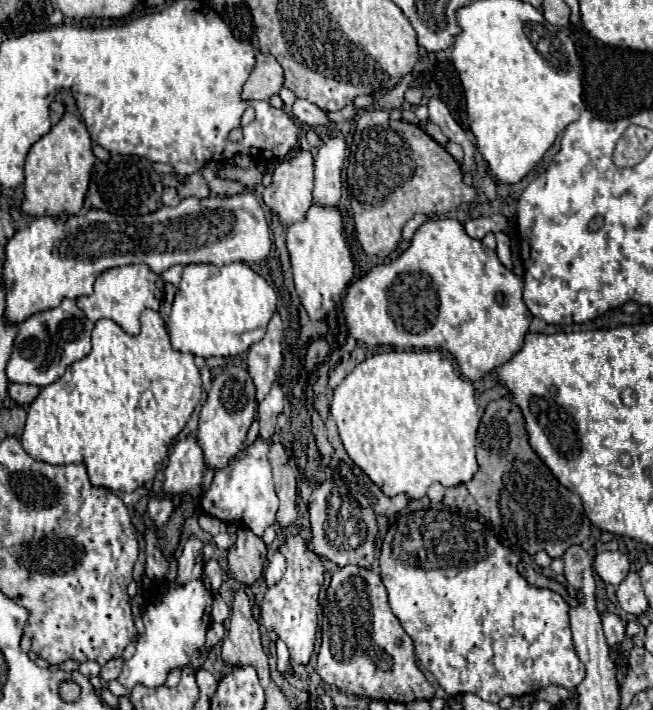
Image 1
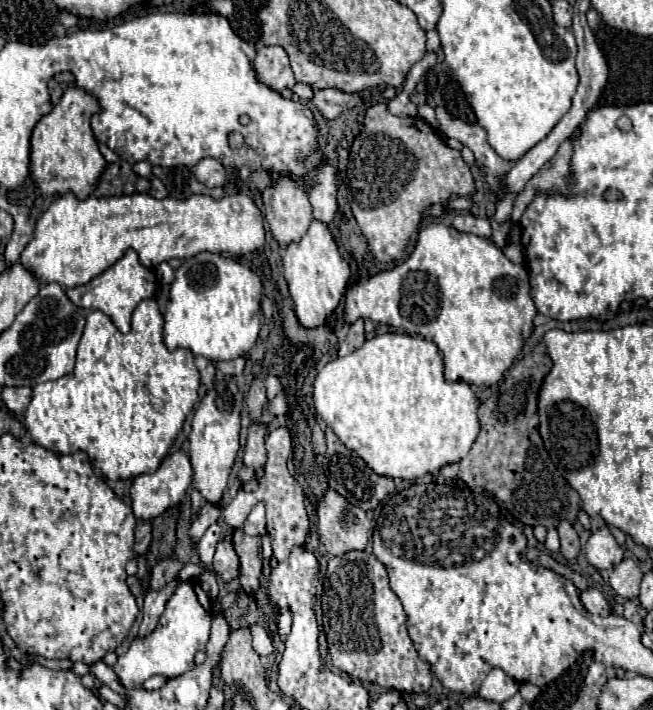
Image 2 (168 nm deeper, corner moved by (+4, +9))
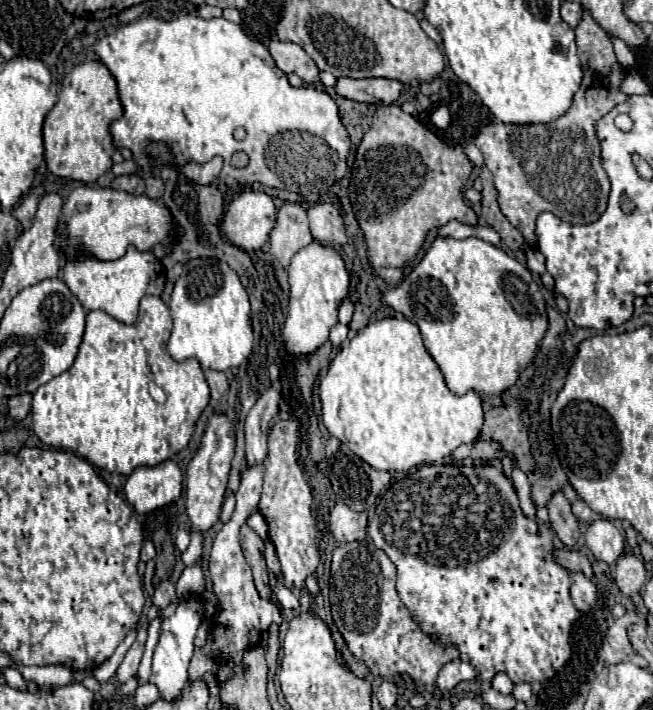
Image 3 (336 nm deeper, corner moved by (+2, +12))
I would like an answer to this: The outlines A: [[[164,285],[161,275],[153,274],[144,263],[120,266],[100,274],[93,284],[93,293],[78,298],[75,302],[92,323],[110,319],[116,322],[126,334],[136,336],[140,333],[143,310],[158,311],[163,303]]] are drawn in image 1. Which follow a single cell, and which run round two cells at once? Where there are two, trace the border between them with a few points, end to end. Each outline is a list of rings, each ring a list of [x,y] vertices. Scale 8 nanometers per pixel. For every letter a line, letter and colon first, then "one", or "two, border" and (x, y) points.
A: one

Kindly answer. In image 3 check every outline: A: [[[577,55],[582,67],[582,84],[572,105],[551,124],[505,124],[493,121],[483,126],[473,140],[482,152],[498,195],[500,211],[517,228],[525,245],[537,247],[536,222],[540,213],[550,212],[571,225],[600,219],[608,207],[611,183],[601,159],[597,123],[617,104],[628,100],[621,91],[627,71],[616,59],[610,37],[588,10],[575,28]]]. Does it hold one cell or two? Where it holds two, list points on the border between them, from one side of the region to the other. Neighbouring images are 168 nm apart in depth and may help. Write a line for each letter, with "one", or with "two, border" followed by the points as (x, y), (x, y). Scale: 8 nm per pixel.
A: one

